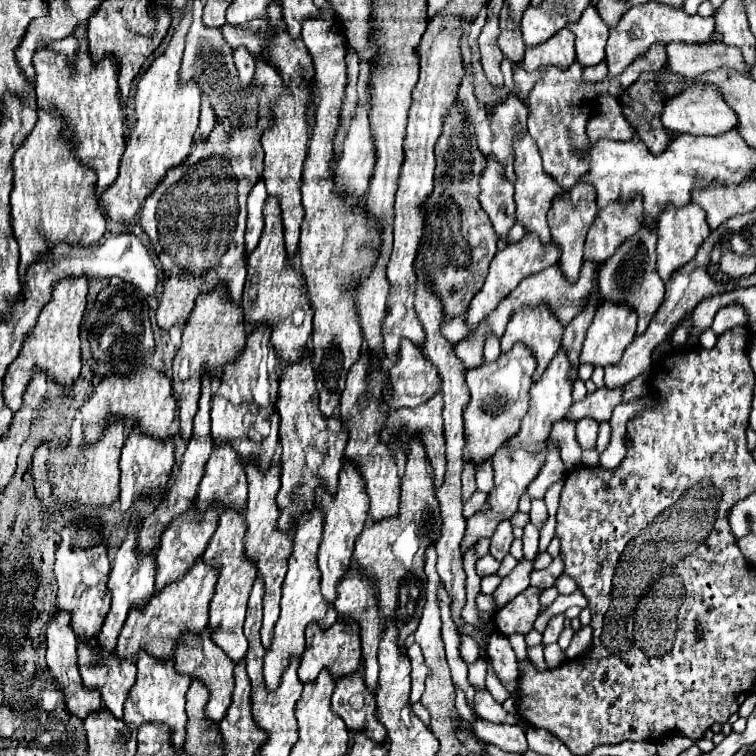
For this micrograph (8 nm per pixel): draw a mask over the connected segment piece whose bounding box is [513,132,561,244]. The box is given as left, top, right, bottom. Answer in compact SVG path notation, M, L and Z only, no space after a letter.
M523 132L515 144L513 144L513 152L515 152L515 204L517 204L517 222L521 222L529 232L537 232L543 244L549 244L551 234L549 234L549 226L547 226L547 212L551 208L551 202L557 194L561 194L561 186L543 172L541 166L541 156L537 150L535 140L529 136L529 132Z

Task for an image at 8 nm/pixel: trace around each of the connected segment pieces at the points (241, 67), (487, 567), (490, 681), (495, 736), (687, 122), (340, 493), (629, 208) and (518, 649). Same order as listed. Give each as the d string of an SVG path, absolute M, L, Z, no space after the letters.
M240 46L237 50L233 50L233 60L235 60L235 68L237 68L237 74L239 74L241 88L251 84L253 70L255 70L255 64L253 64L255 58L247 52L247 48Z
M491 554L483 556L481 560L477 560L477 566L475 566L475 570L477 570L477 574L479 574L479 576L495 574L495 572L497 572L497 568L499 568L499 562L497 562Z
M489 666L489 674L487 674L487 690L491 692L491 696L493 696L499 704L503 704L507 698L511 698L511 692L507 692L507 690L503 688L503 684L495 678L491 666Z
M477 720L471 724L475 734L489 742L499 746L505 752L525 752L527 740L525 740L525 728L519 724L493 724L489 720Z
M693 84L685 92L669 98L665 102L665 112L661 116L661 122L667 130L679 132L679 134L705 134L705 136L717 136L727 130L737 128L737 114L725 104L725 98L721 96L721 90L713 84Z
M345 460L339 476L339 486L333 496L329 492L321 494L321 508L325 512L325 530L323 530L323 542L319 548L319 570L323 574L321 578L321 592L327 602L335 602L335 586L347 566L351 564L353 544L361 530L365 528L367 514L369 514L369 496L365 492L365 482L361 480L361 474L357 472L357 466L353 460Z
M633 200L621 208L621 204L609 204L609 208L599 210L595 222L591 224L585 240L585 260L603 264L613 252L643 226L643 204Z
M520 634L511 635L508 637L513 650L519 661L527 659L527 646L525 643L525 636Z

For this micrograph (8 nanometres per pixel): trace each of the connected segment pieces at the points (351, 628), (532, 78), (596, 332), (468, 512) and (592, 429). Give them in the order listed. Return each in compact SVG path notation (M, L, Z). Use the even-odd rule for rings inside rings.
M337 618L337 622L327 630L317 628L317 624L309 624L309 632L305 632L305 640L307 644L305 644L305 652L303 652L301 666L299 666L301 682L315 680L321 668L327 668L335 678L339 678L345 674L353 674L361 664L361 642L357 634L357 624L349 620Z
M515 68L515 70L513 70L513 80L515 80L517 88L519 88L523 94L527 94L527 92L533 88L533 84L541 78L541 72L543 72L543 68L539 68L539 70L535 70L535 72L525 72L523 68Z
M605 302L597 308L581 350L581 362L593 366L617 364L625 348L633 342L637 314L627 304Z
M475 492L465 505L463 506L463 516L466 520L468 520L473 514L481 510L481 506L487 502L487 494L483 494L483 492Z
M583 418L583 420L577 422L577 442L581 444L583 450L595 448L597 430L599 430L599 424L595 420L591 420L591 418Z

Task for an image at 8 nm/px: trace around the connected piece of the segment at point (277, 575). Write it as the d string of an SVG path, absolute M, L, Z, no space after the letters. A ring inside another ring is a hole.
M249 460L245 466L247 480L249 480L249 500L245 508L247 518L247 538L245 548L247 556L251 556L257 562L257 570L263 574L265 580L265 598L263 598L263 628L261 628L261 642L265 648L269 648L273 638L273 628L279 618L279 600L281 600L281 586L287 574L287 560L293 550L293 532L277 532L277 516L281 516L281 510L277 508L277 492L279 492L279 478L281 478L281 466L271 464L269 472L261 472L257 468L257 460Z

